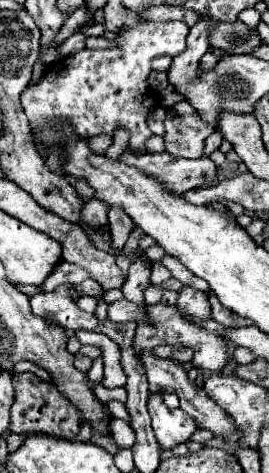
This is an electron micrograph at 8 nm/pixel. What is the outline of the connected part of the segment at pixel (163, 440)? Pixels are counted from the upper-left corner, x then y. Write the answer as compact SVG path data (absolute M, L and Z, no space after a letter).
M161 392L149 394L149 414L153 420L153 432L163 448L163 456L171 452L177 444L183 444L195 432L193 420L183 410L169 410L161 398Z

